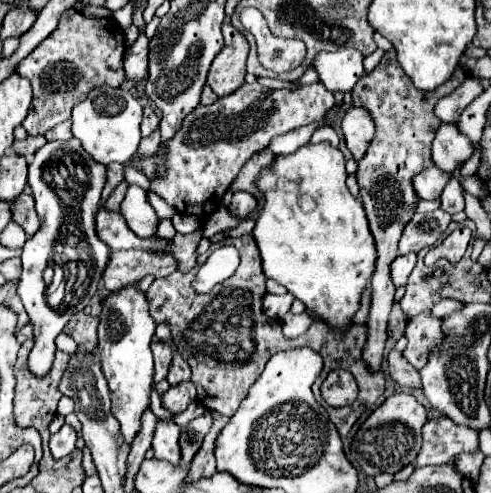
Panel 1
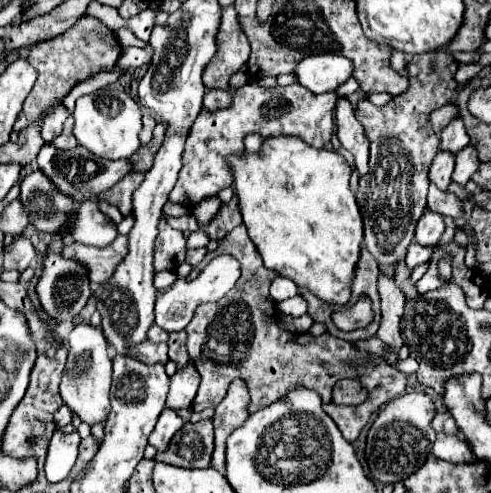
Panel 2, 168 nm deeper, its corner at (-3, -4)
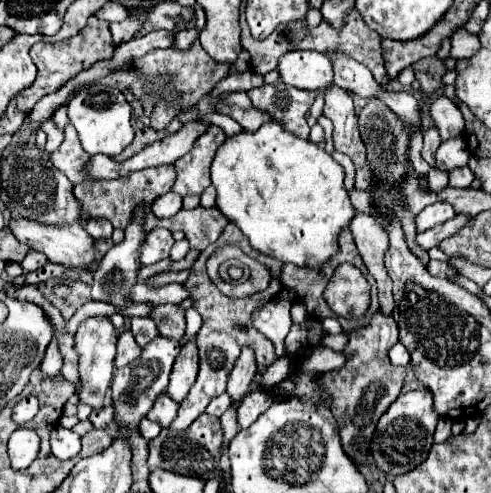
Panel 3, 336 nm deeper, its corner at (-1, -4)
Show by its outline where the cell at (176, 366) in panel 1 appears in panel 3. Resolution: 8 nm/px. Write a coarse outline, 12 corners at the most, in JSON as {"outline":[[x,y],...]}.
{"outline":[[154,306],[150,318],[160,334],[180,340],[186,330],[184,308]]}

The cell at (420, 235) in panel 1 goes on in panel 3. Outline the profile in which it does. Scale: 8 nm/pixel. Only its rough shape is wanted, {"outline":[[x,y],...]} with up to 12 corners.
{"outline":[[450,202],[426,206],[416,216],[418,232],[454,218]]}

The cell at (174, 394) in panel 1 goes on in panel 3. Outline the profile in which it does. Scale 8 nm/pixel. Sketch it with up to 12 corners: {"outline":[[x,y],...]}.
{"outline":[[196,338],[182,346],[172,368],[170,398],[182,402],[198,374]]}

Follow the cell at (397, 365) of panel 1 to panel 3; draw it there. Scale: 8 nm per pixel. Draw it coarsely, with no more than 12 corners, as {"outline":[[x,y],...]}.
{"outline":[[354,214],[348,228],[380,306],[394,308],[392,280],[384,270],[388,234],[372,216]]}

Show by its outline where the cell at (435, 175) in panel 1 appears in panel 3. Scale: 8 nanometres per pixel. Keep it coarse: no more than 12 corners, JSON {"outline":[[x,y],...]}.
{"outline":[[464,136],[444,140],[436,150],[436,168],[452,170],[468,164]]}

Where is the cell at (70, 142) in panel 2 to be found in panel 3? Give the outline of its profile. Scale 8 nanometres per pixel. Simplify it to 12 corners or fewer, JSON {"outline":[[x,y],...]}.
{"outline":[[75,127],[64,142],[52,162],[76,186],[90,180],[90,154],[80,146]]}

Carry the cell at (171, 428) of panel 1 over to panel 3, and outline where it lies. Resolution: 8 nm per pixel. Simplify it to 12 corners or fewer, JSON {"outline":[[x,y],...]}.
{"outline":[[158,394],[148,420],[168,428],[176,418],[178,404],[166,394]]}

